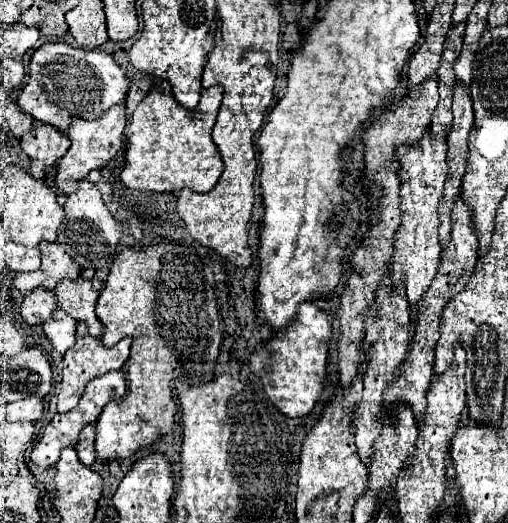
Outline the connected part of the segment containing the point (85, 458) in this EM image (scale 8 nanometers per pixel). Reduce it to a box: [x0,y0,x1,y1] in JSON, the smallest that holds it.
[76,424,96,466]

